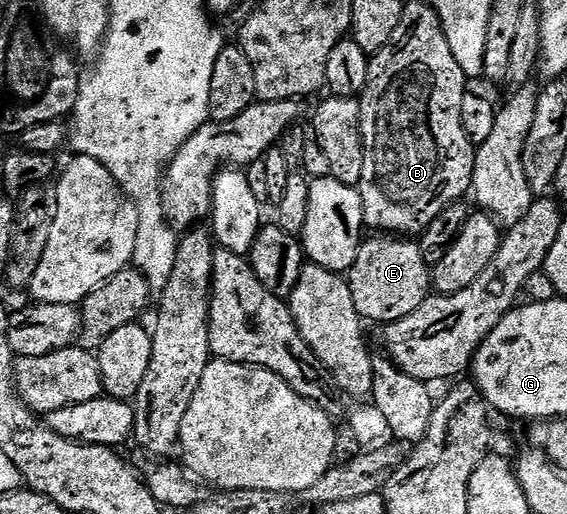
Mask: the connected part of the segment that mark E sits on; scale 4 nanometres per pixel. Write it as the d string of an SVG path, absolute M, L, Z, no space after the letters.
M373 235L373 238L366 238L360 247L359 253L356 255L355 265L352 266L351 270L347 273L347 282L349 288L351 289L352 301L355 303L355 309L360 313L363 319L369 319L371 317L373 320L377 321L379 325L384 325L386 323L394 323L396 320L401 320L403 316L409 313L413 313L415 309L421 306L423 301L429 298L432 288L432 272L430 266L425 262L425 258L422 255L421 246L418 242L413 242L407 240L407 237L396 237L393 235Z

